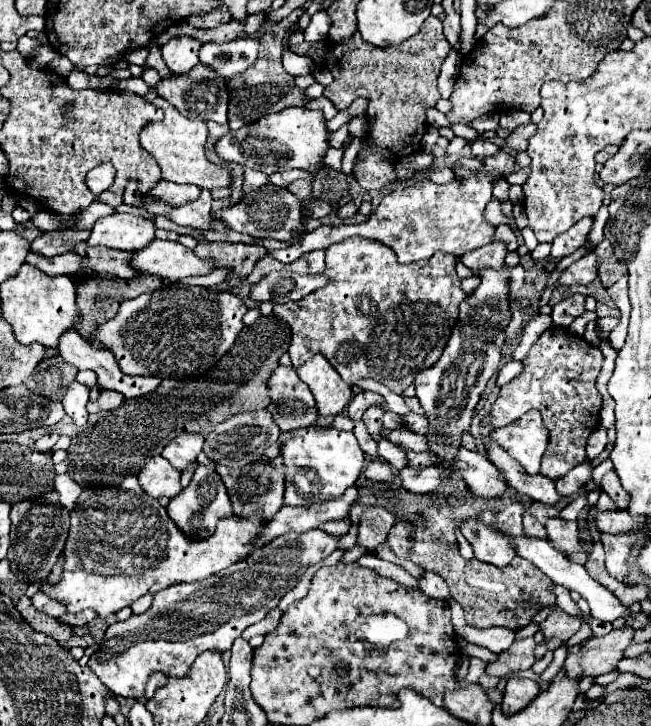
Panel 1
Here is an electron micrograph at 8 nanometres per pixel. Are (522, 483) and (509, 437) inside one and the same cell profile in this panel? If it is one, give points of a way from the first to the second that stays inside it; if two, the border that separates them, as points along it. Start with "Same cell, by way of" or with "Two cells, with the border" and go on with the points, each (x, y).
Two cells, with the border (495, 429), (491, 437), (514, 460), (517, 460), (528, 474), (534, 475), (539, 473)

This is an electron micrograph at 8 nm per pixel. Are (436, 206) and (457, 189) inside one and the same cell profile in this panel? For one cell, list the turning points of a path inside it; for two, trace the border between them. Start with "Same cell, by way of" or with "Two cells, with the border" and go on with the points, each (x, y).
Same cell, by way of (448, 202)

